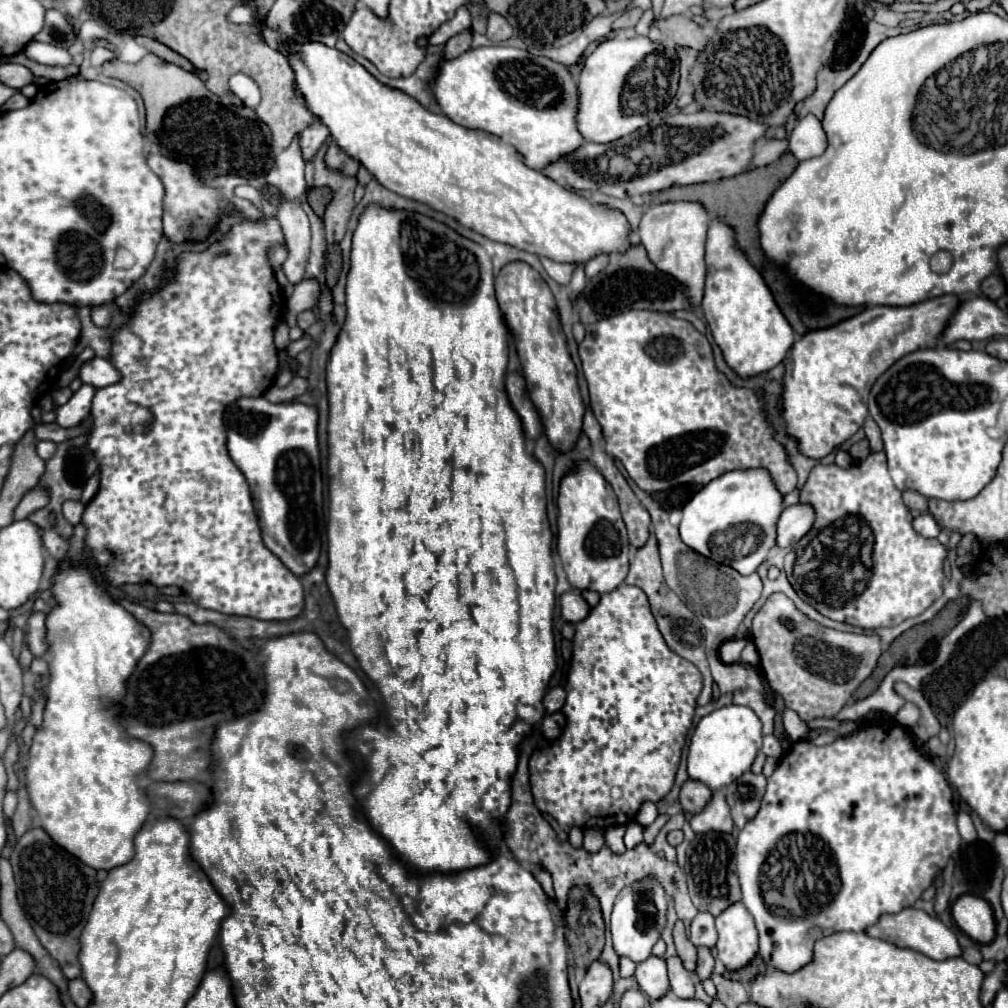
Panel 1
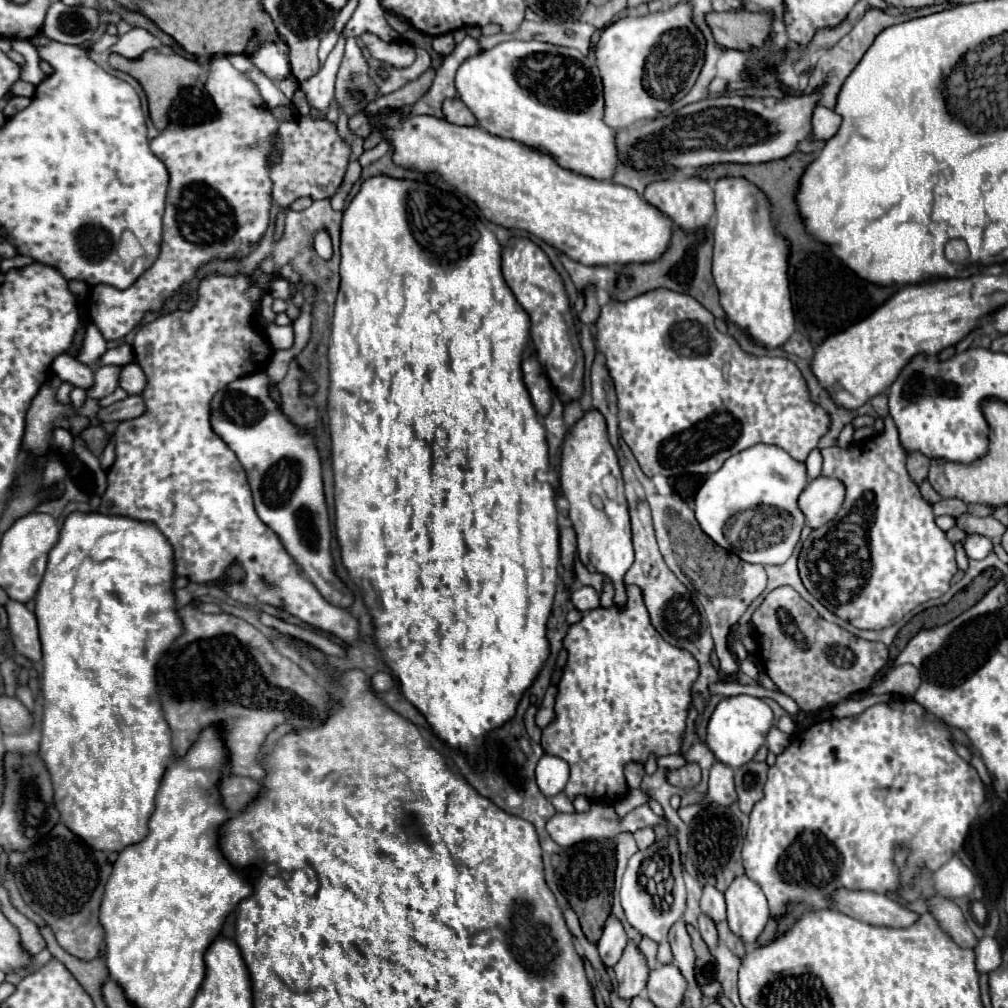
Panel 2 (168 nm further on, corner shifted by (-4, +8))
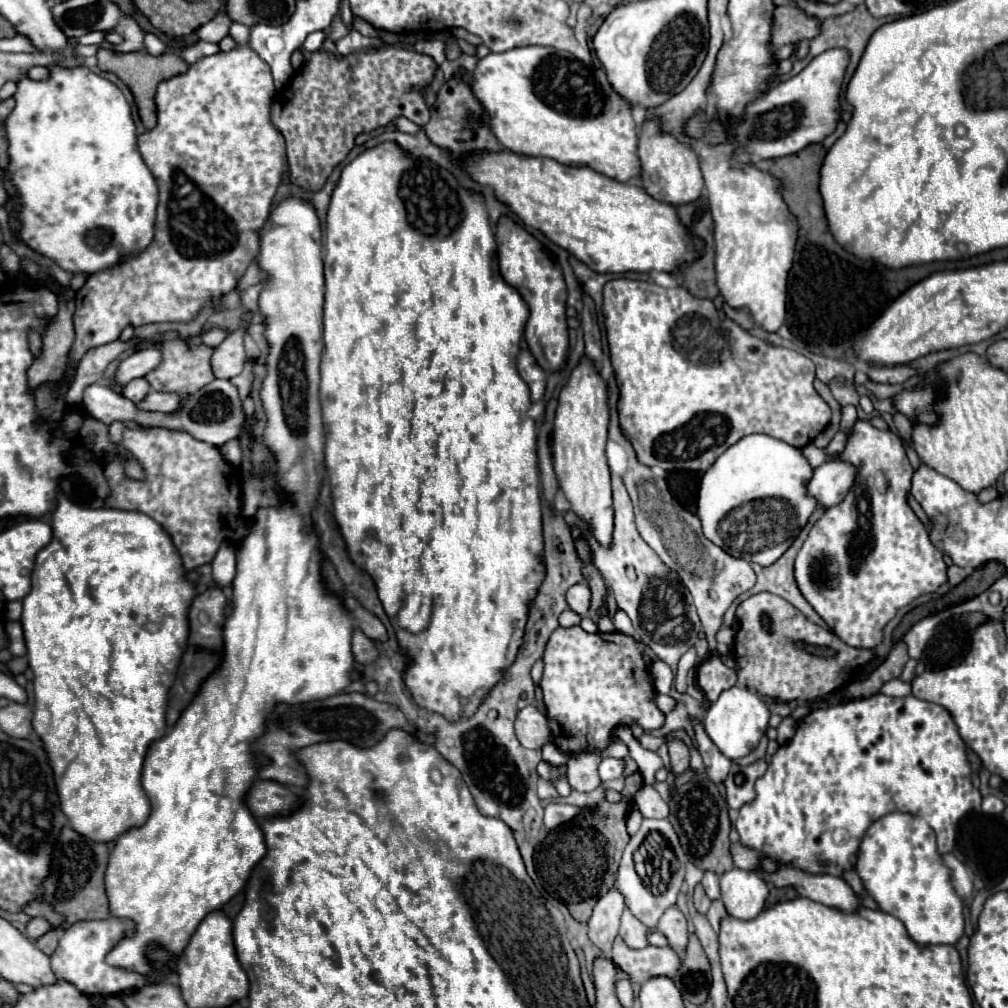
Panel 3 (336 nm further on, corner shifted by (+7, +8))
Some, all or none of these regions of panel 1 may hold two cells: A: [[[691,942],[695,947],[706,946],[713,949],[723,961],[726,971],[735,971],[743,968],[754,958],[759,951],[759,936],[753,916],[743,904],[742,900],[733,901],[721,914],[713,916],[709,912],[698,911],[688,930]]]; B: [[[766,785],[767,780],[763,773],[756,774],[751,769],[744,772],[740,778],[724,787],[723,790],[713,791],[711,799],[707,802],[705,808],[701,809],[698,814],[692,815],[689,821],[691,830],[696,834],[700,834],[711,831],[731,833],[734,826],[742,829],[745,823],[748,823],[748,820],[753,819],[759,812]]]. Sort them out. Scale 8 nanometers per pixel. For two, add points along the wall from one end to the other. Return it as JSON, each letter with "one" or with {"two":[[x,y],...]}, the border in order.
{"A":{"two":[[716,917],[717,932],[716,946]]},"B":{"two":[[723,790],[729,808],[734,825]]}}

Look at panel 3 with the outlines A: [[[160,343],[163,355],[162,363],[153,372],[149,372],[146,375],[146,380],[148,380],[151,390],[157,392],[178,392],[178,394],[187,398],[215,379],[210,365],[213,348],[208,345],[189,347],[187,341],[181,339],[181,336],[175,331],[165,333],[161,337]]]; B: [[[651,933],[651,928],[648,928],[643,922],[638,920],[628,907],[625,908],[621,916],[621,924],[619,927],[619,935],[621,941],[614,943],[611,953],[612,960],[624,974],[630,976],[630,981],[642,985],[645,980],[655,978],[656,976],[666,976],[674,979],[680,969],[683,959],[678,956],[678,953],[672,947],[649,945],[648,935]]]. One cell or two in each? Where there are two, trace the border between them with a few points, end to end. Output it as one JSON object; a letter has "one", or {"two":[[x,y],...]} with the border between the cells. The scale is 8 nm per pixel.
{"A":"one","B":{"two":[[620,941],[625,942],[632,948],[643,948],[649,945]]}}

